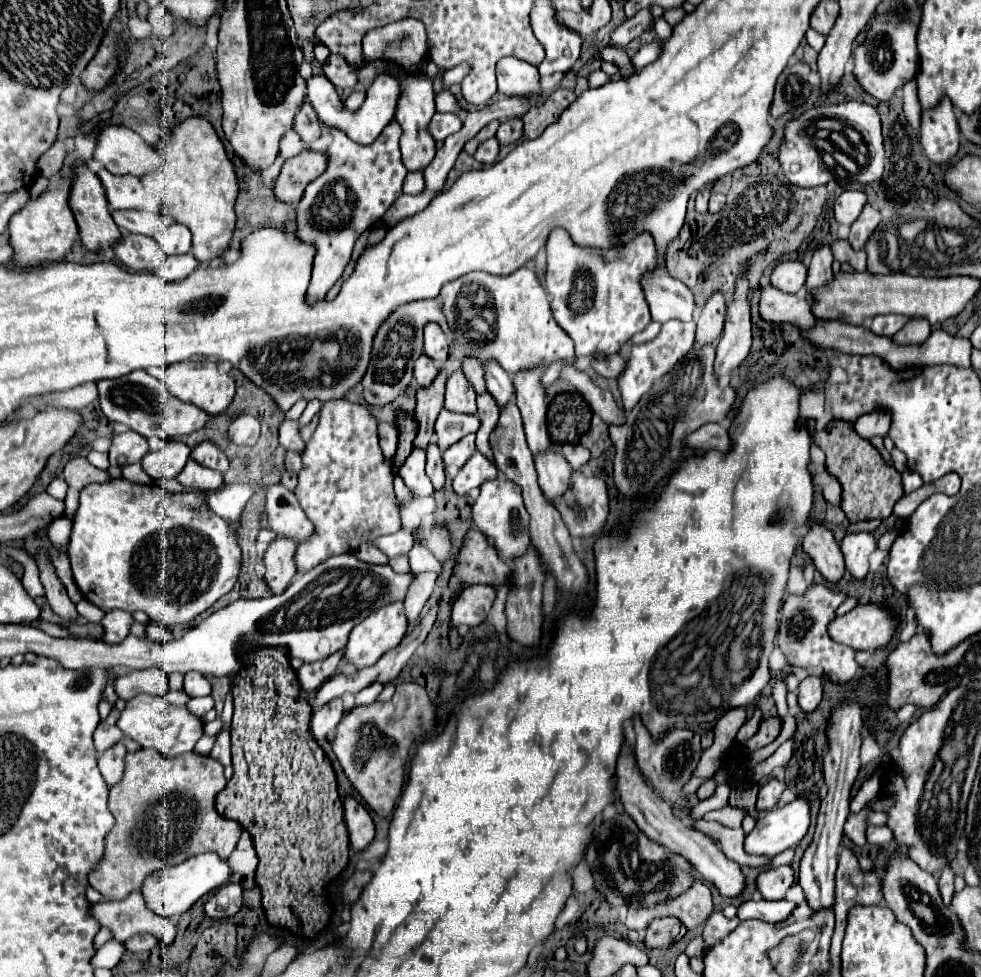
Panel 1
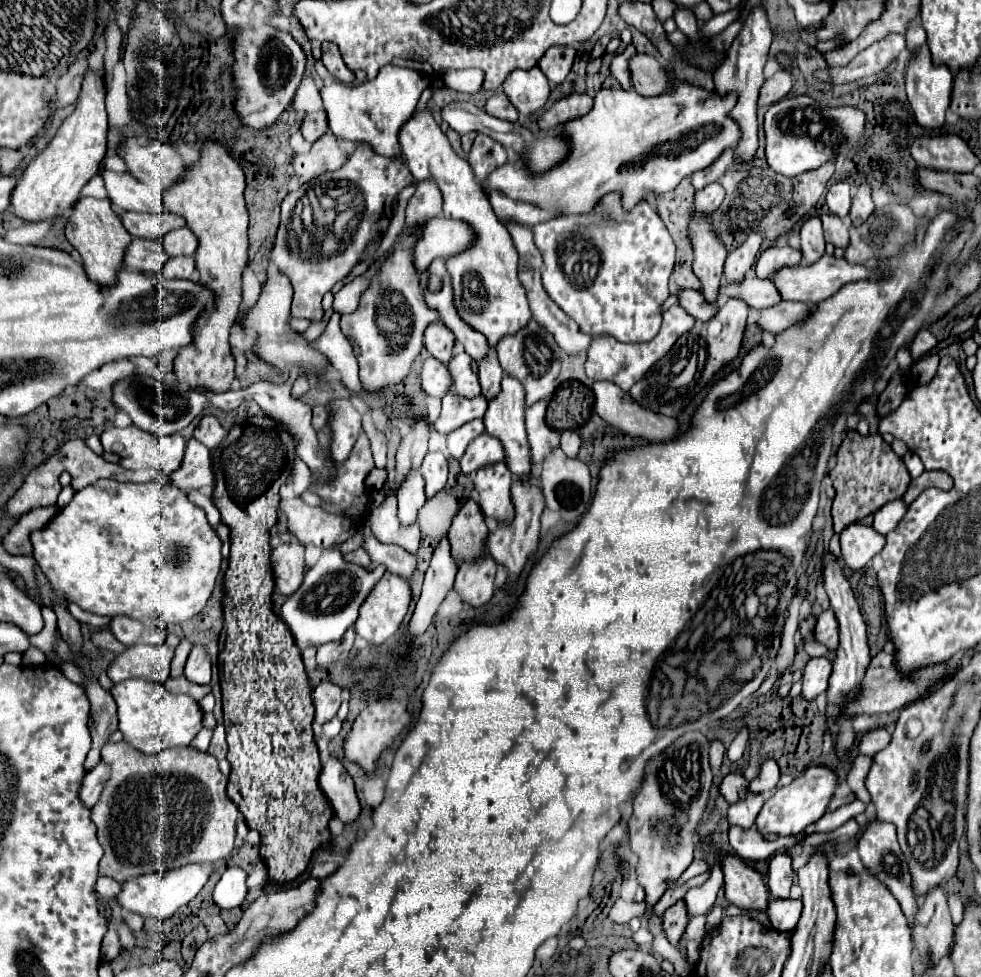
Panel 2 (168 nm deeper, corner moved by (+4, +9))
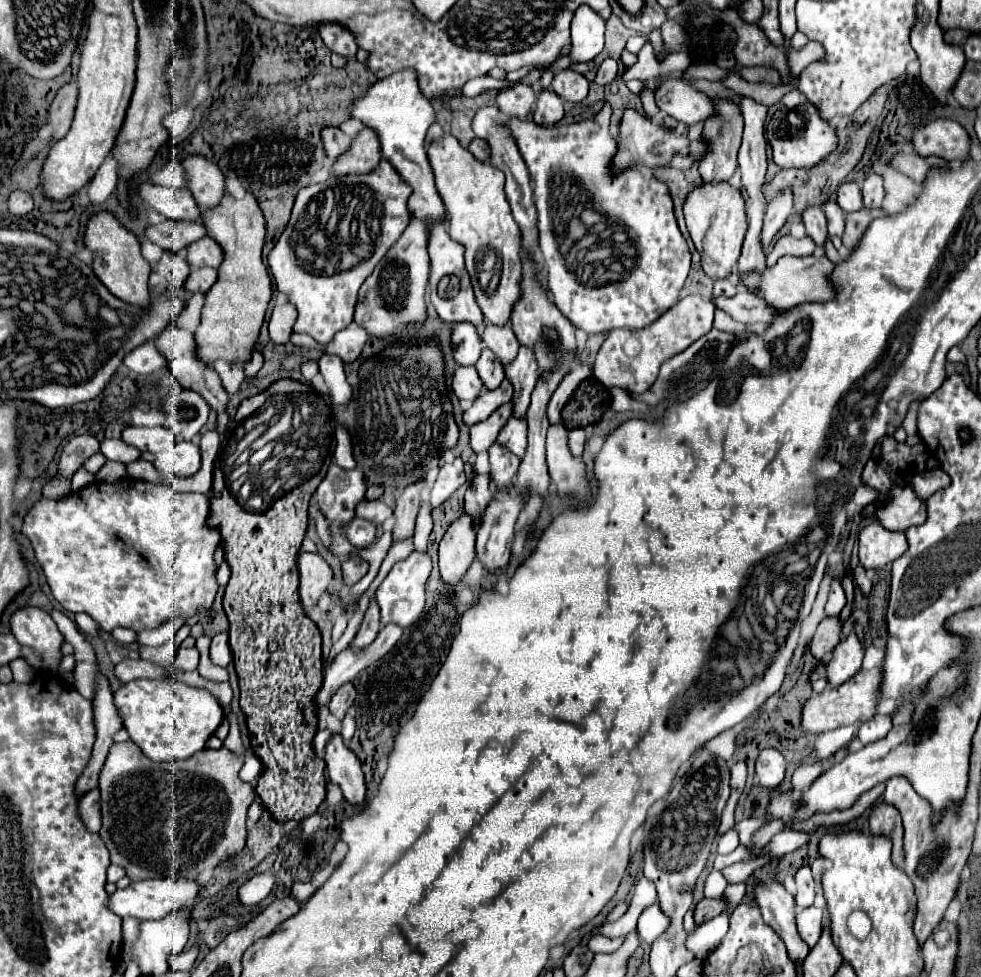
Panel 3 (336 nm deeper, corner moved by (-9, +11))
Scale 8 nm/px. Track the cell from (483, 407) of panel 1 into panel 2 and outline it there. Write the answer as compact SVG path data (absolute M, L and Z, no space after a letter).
M492 349L488 353L488 359L484 359L484 363L480 363L480 371L478 371L478 379L480 379L480 387L482 387L482 397L492 401L500 393L502 377L504 377L504 371L502 371L498 359L496 359L496 351Z

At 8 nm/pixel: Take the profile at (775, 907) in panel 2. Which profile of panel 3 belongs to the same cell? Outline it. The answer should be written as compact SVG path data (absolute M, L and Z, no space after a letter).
M809 907L809 909L799 909L797 911L797 925L803 941L809 947L815 947L821 933L823 933L823 909Z

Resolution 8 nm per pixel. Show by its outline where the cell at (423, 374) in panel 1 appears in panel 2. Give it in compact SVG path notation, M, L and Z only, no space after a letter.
M428 357L422 365L422 389L432 397L444 397L450 389L448 369L434 357Z

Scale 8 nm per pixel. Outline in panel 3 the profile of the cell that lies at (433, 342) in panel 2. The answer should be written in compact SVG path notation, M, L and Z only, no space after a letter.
M455 323L453 325L453 357L459 365L475 365L483 347L481 337L475 331L473 323Z

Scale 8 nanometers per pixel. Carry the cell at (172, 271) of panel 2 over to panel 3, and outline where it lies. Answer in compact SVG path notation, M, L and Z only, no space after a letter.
M191 269L189 281L185 283L185 291L205 295L213 287L215 281L217 281L217 271L215 269Z

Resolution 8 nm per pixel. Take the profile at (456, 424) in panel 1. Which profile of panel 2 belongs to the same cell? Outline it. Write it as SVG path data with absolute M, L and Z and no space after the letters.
M448 393L442 399L442 411L434 423L434 429L442 435L448 435L472 419L484 417L486 407L488 407L488 401L482 395L474 399L460 399L458 395Z

